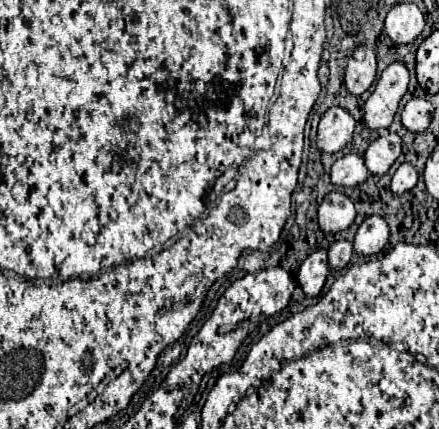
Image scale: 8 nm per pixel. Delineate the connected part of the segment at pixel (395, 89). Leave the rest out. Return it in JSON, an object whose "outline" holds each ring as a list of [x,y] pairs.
{"outline":[[[402,62],[390,64],[376,82],[374,92],[364,104],[364,124],[370,130],[388,128],[398,110],[398,102],[408,90],[410,74]]]}

